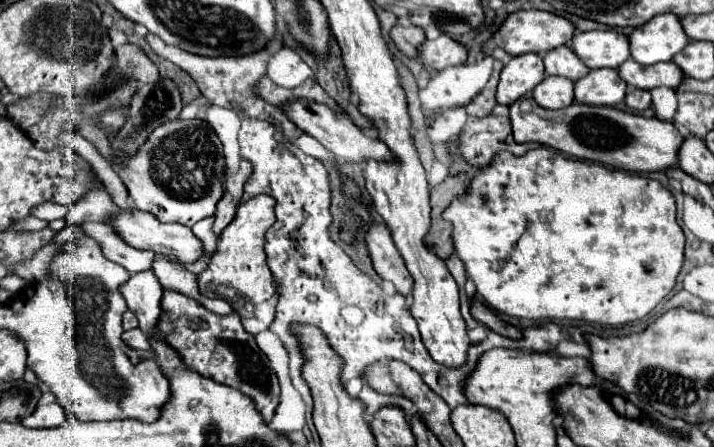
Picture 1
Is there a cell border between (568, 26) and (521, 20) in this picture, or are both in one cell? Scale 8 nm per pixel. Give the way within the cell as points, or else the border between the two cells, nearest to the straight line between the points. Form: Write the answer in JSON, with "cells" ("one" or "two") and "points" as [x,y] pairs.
{"cells":"one","points":[[545,19]]}

